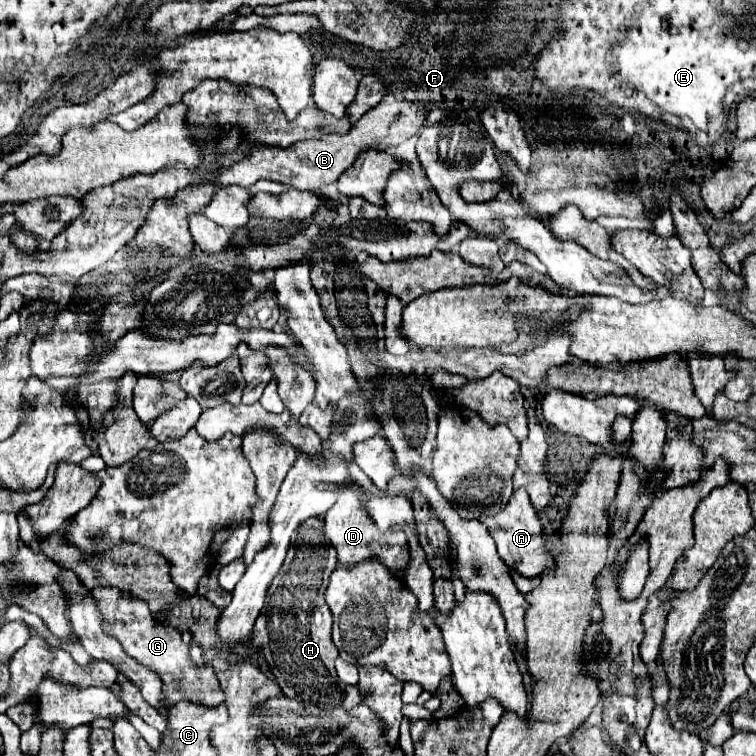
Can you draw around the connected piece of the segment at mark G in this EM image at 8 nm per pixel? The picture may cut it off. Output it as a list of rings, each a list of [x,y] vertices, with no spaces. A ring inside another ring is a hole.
[[[101,586],[101,590],[93,590],[93,596],[99,600],[101,606],[101,620],[103,620],[103,630],[107,634],[113,634],[119,638],[123,644],[125,652],[141,662],[143,666],[155,670],[161,680],[163,680],[163,694],[169,704],[181,702],[181,700],[191,700],[191,702],[201,702],[207,706],[217,706],[225,700],[225,694],[221,694],[221,686],[217,686],[217,676],[213,674],[213,666],[203,666],[195,668],[189,660],[189,646],[181,640],[181,634],[175,628],[169,626],[159,626],[153,614],[149,612],[149,606],[131,596],[131,594],[121,594],[121,590],[113,590]]]

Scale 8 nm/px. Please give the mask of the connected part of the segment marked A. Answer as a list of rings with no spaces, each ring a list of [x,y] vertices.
[[[523,488],[515,490],[515,494],[507,500],[503,512],[489,518],[487,528],[497,542],[497,550],[499,550],[499,556],[503,558],[503,562],[509,568],[513,568],[515,572],[519,572],[521,576],[527,576],[527,578],[537,576],[547,566],[553,564],[553,558],[545,550],[545,536],[543,536],[543,528],[541,528],[537,510],[531,506],[529,496]]]

